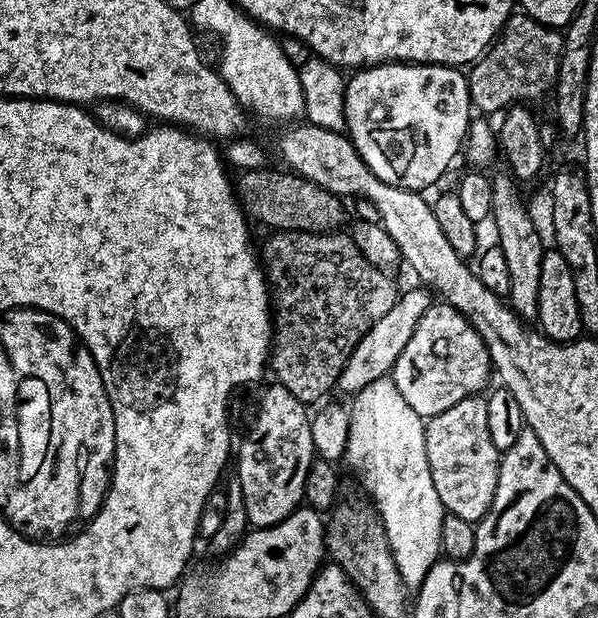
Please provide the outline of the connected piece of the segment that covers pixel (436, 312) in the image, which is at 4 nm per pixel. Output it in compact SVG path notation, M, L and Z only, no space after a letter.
M433 303L419 319L415 335L407 339L391 376L399 395L421 418L428 419L455 407L459 399L478 396L489 381L489 373L491 377L489 352L473 324L458 309Z

